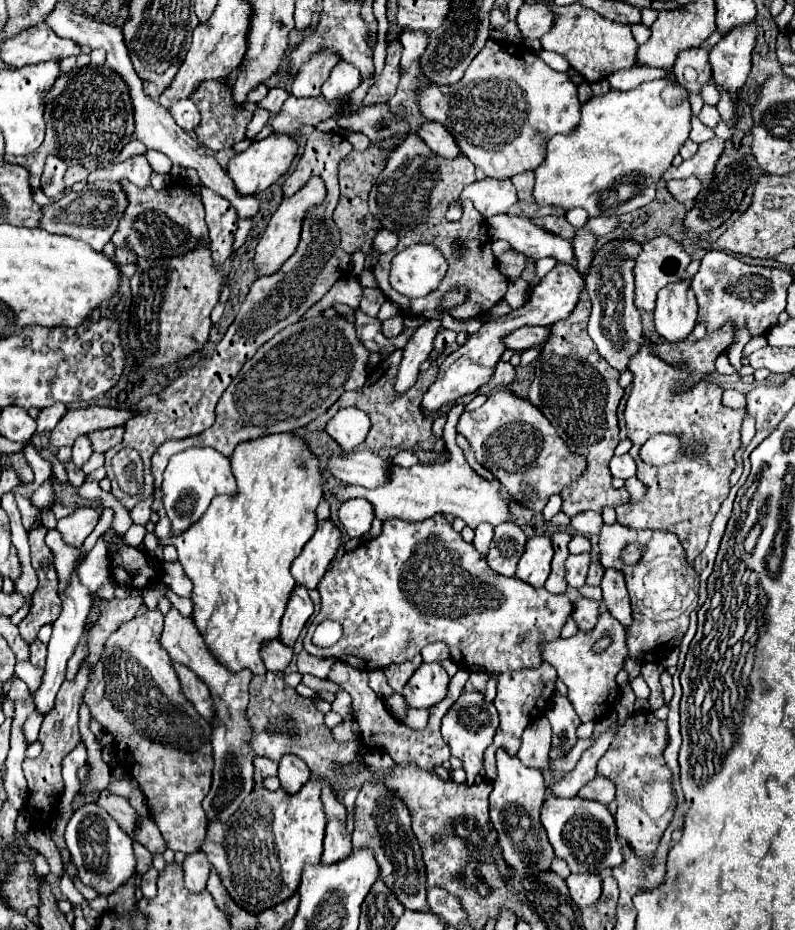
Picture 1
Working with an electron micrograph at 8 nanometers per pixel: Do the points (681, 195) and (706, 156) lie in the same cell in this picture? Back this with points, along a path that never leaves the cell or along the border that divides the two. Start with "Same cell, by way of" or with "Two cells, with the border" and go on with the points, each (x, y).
Two cells, with the border (667, 183), (670, 182), (670, 180), (681, 180), (689, 177), (696, 177), (698, 180), (700, 180), (700, 182), (703, 182), (704, 184)

